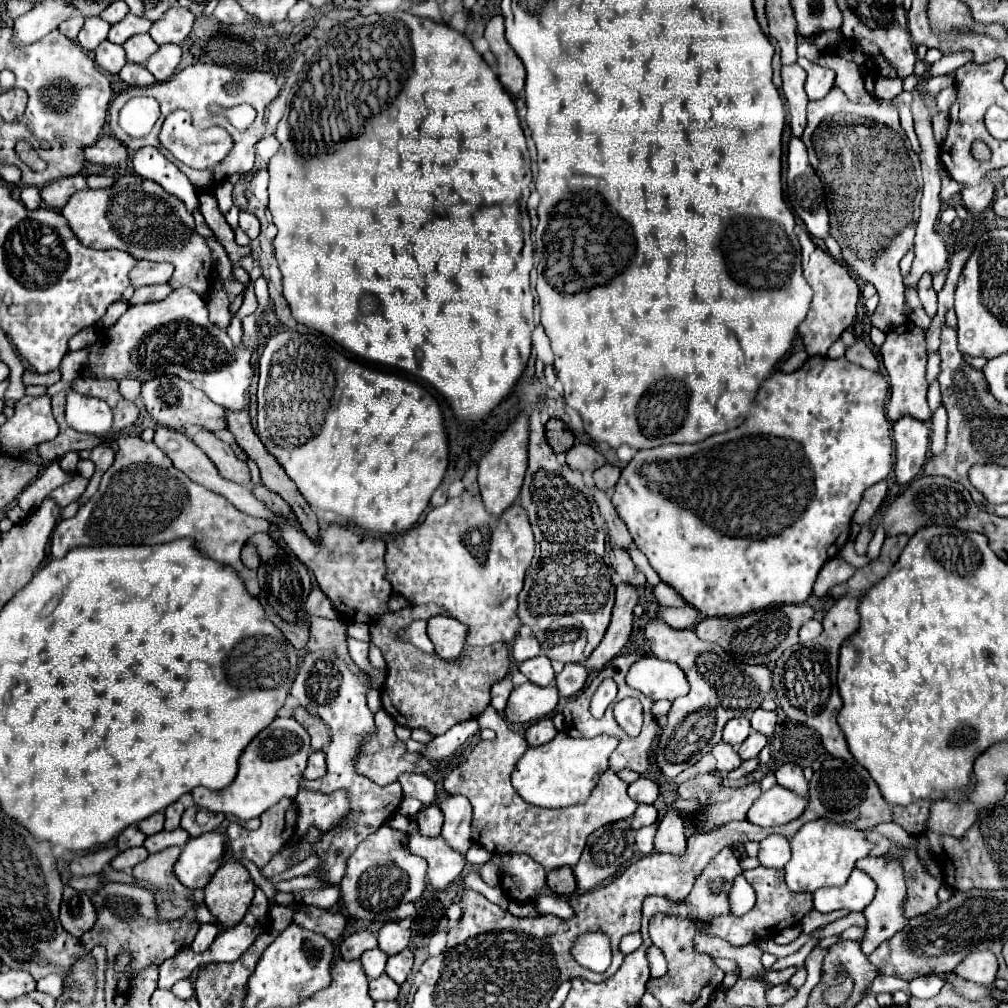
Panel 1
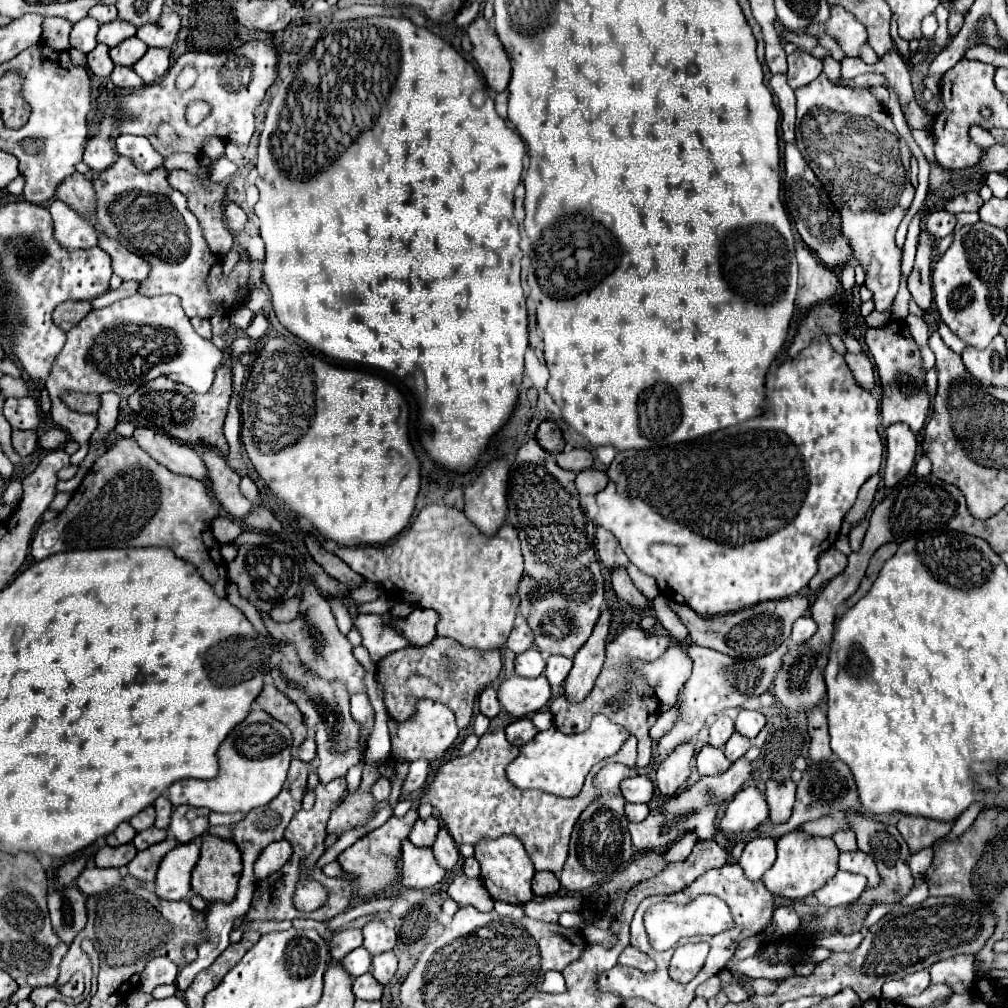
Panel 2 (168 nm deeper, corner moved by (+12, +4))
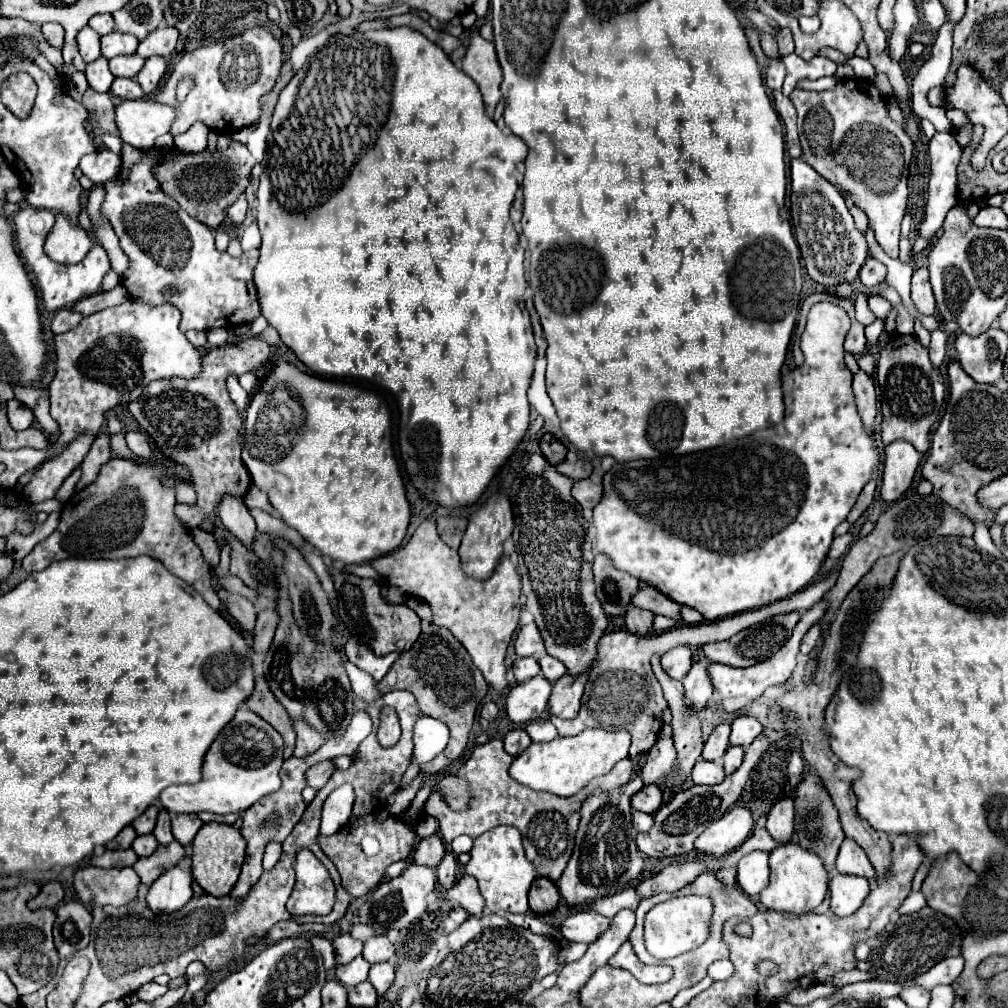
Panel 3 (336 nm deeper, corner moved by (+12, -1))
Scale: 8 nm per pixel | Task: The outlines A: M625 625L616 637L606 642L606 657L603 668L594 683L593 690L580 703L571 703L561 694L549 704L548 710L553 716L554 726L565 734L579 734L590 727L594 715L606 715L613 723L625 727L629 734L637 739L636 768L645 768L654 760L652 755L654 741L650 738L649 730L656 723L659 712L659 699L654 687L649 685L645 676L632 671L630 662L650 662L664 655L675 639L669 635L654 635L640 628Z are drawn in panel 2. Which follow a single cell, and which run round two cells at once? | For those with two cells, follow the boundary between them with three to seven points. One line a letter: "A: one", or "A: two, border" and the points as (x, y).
A: one

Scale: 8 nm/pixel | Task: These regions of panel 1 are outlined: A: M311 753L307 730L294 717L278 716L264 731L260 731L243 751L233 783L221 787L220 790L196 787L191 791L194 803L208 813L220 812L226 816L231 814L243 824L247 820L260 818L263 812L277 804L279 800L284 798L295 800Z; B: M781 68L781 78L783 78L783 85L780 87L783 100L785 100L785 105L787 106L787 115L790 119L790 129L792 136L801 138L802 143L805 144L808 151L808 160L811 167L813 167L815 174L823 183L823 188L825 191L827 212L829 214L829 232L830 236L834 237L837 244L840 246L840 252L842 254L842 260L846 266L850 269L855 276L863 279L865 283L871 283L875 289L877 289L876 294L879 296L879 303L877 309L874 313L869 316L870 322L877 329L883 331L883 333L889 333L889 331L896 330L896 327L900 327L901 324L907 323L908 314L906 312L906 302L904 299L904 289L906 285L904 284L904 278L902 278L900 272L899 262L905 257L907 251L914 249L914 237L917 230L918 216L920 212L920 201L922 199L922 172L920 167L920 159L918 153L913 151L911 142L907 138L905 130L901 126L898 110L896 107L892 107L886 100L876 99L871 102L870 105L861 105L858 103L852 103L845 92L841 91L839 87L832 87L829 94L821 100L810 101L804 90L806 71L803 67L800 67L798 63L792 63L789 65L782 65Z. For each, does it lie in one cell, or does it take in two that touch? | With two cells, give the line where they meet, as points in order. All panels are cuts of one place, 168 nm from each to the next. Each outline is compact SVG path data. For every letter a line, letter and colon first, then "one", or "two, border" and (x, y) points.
A: one
B: two, border (810, 101), (807, 104), (806, 110), (806, 126), (800, 137)

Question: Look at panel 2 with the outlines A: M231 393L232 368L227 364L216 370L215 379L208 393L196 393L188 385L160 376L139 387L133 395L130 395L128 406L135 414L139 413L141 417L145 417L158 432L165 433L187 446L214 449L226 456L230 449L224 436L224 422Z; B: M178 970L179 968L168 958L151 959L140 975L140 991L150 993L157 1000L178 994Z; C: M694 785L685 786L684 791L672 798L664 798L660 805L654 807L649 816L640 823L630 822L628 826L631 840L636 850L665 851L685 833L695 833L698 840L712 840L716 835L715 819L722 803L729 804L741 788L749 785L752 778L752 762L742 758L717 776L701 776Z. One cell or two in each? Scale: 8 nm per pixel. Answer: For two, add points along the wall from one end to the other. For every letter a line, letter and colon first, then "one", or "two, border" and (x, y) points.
A: one
B: two, border (175, 984), (163, 982), (151, 993)
C: one

